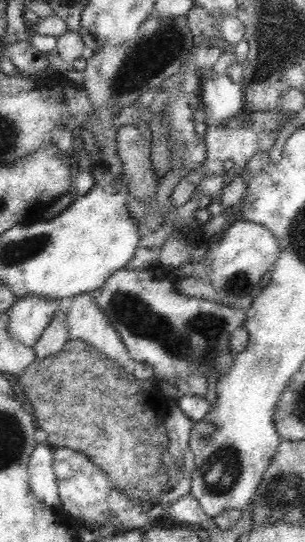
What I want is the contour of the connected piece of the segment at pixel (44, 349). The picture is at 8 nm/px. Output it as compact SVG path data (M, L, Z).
M66 302L60 303L60 310L55 313L49 326L42 332L41 338L32 346L36 358L57 354L63 350L64 344L69 340L67 313L65 313L64 307L66 307Z

